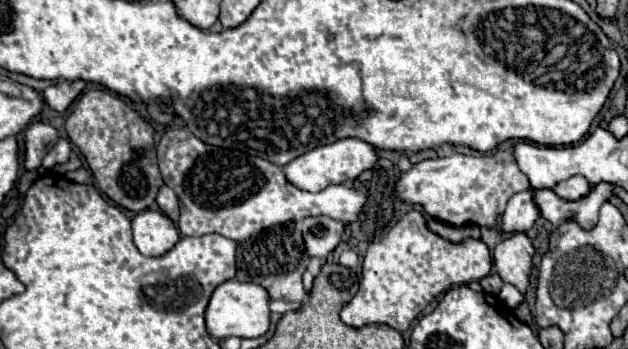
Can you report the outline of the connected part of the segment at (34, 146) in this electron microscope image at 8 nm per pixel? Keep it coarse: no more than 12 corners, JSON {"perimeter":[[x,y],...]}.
{"perimeter":[[46,123],[26,129],[28,171],[40,167],[58,143],[58,131]]}

